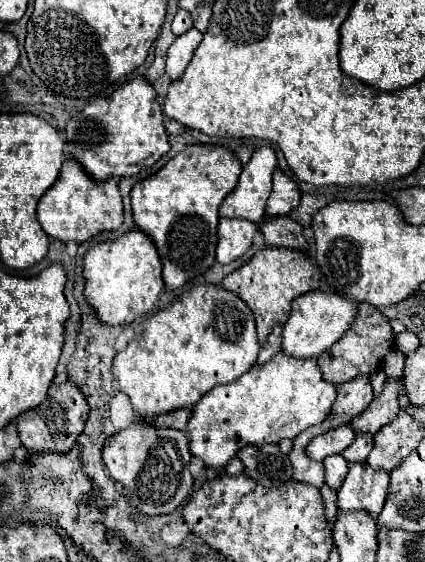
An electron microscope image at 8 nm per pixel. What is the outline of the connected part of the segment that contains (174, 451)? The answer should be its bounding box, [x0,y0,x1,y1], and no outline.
[104,424,192,516]

